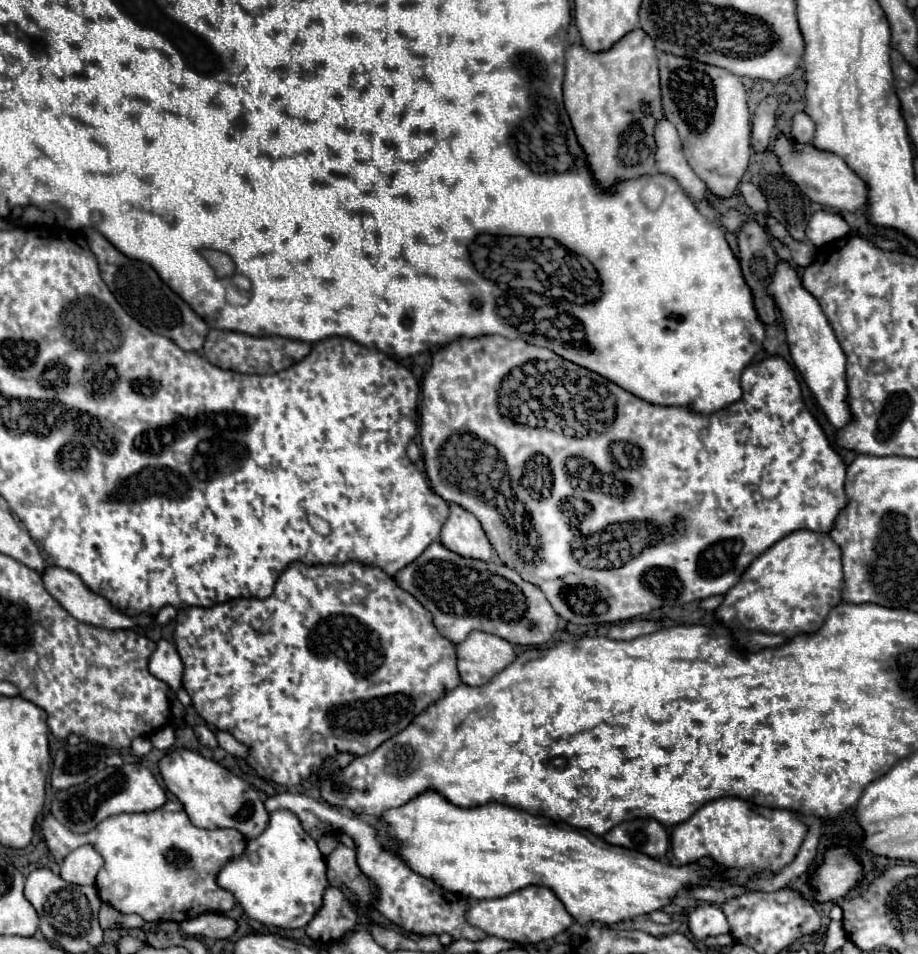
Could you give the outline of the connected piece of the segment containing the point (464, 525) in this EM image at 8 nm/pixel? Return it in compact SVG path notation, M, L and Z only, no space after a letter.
M449 503L449 515L441 529L439 541L443 547L461 557L481 561L493 559L491 543L487 541L479 519L455 503Z

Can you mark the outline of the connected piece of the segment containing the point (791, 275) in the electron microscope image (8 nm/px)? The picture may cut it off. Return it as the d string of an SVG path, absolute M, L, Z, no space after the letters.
M781 261L777 265L775 281L771 281L771 295L775 297L775 303L781 309L781 315L785 321L785 331L787 331L787 343L789 343L795 367L799 369L801 377L805 379L807 387L813 391L817 403L825 411L831 425L837 429L843 429L853 419L849 403L847 403L847 379L845 379L847 357L829 325L827 317L823 315L815 297L811 297L811 293L807 293L803 289L801 279L785 261Z

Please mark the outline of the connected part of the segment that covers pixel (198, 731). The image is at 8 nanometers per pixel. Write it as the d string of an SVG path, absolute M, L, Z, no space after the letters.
M195 725L193 731L195 731L195 735L197 735L197 739L199 739L199 743L201 743L203 747L207 747L207 749L215 749L215 747L217 747L215 731L209 729L207 725Z

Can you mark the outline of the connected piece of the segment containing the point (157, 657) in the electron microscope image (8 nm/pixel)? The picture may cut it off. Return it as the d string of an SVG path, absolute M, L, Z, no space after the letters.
M161 639L157 643L155 653L151 655L149 669L155 677L165 681L173 691L181 689L181 677L183 677L183 661L171 641Z

